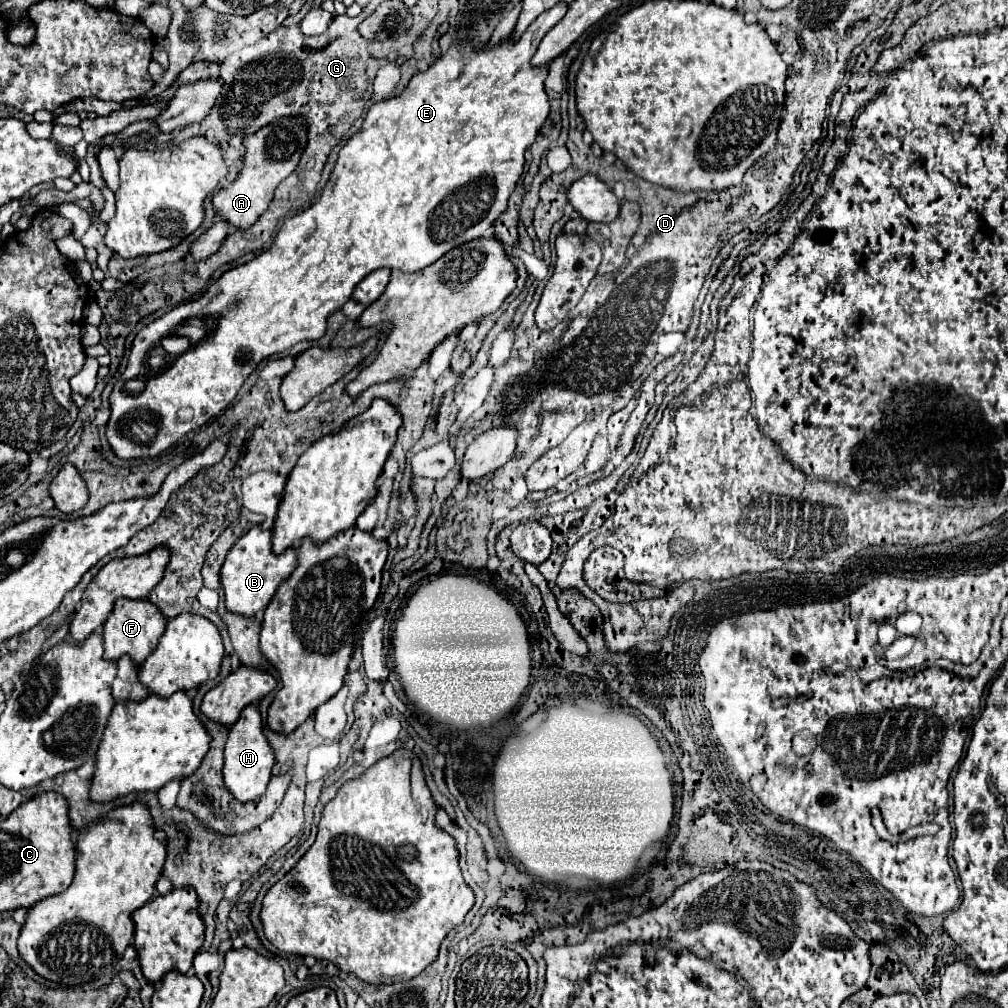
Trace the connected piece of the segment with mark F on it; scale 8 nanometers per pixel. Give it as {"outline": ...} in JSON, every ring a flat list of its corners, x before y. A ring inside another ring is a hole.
{"outline":[[126,597,116,599,114,609,106,619,104,631,102,631,104,657,110,661,118,661,122,655,130,655,132,661,140,665,158,645,158,639,162,637,164,627,166,627,166,617,148,599,132,599,132,601]]}

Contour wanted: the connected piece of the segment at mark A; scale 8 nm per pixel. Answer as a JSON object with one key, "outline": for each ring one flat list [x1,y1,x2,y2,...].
{"outline":[[304,117,280,119,248,135,244,139,246,153,244,153,242,173,234,183,220,189,212,199,218,215,222,215,222,219,226,219,230,225,236,225,240,229,252,227,274,199,274,191,278,183,282,183,282,179,292,175,294,169,298,167,306,143,308,143,308,127]]}

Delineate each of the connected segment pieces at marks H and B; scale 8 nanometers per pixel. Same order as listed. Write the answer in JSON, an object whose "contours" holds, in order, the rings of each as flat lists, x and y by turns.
{"contours":[[[256,703,250,707,244,707,238,723,234,723,234,727,230,727,224,757,226,757,224,771,222,771,224,783,238,801,244,803,244,801,252,801,252,799,264,795,268,781,272,777,272,767,276,765,276,757,274,757,272,745,268,743,268,739,264,735,262,715,260,715,260,709]],[[260,525,252,527,230,549,220,571,228,611,234,611,246,617,256,615,256,611,264,609,270,603,278,585,286,579,286,575,290,575,290,571,294,571,296,565,298,565,298,555,294,547,286,549,282,555,276,555,272,551,272,531,262,529]]]}

